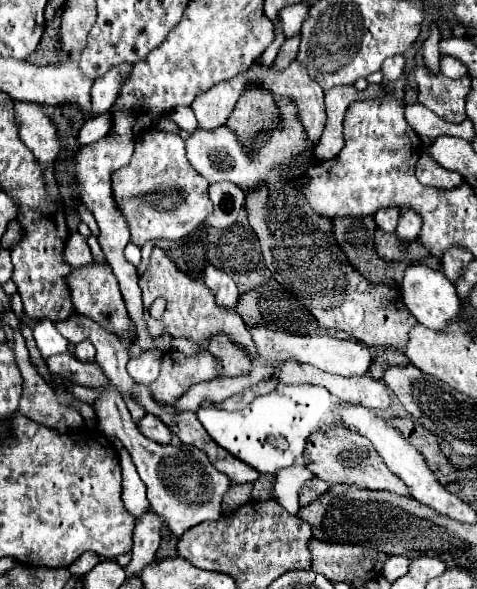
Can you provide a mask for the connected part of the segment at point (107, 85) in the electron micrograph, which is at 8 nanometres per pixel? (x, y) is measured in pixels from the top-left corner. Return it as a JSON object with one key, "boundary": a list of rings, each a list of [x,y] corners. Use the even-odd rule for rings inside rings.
{"boundary":[[[121,65],[109,71],[105,77],[99,77],[99,81],[93,83],[91,87],[91,117],[97,117],[105,113],[105,109],[111,107],[115,101],[115,93],[119,91],[119,81],[121,77],[131,69],[131,65]]]}

